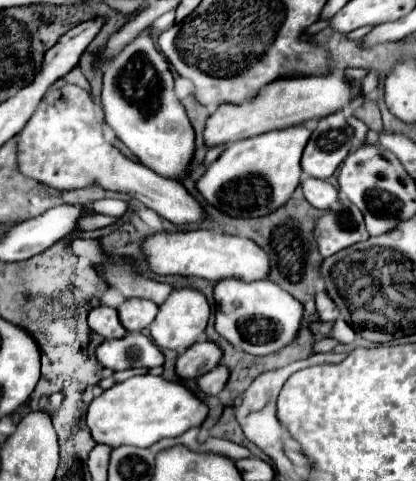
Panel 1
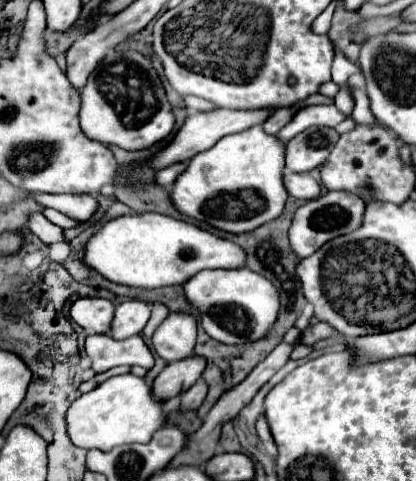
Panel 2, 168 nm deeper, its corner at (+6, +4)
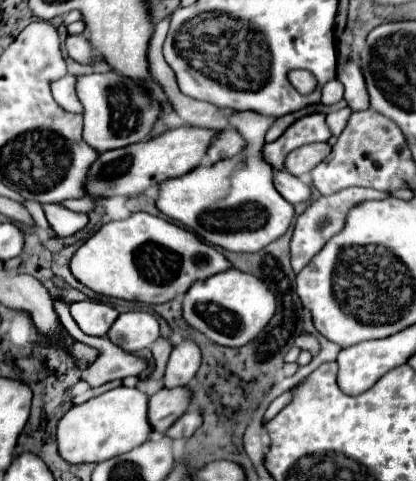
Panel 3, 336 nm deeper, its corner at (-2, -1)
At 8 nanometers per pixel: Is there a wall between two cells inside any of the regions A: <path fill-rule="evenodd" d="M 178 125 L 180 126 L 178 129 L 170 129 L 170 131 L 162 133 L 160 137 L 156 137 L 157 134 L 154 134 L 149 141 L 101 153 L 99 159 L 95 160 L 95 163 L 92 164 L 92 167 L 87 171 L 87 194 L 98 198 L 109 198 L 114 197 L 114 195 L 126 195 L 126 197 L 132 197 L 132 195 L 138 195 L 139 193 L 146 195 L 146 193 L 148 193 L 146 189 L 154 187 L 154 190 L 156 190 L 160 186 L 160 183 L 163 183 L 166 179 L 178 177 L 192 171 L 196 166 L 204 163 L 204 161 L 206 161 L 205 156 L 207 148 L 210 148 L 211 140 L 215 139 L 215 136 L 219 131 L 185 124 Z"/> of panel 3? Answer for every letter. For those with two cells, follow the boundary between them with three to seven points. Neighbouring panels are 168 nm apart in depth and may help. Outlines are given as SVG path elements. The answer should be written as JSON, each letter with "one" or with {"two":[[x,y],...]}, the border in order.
{"A":"one"}

